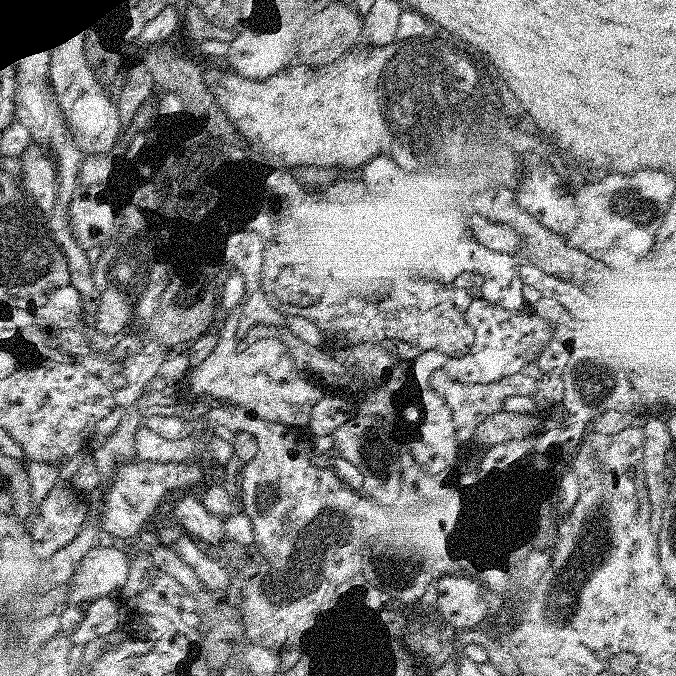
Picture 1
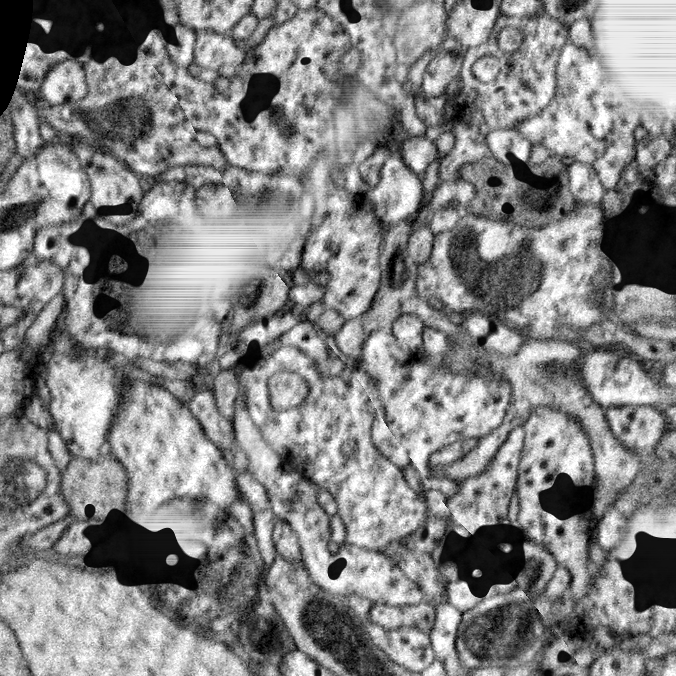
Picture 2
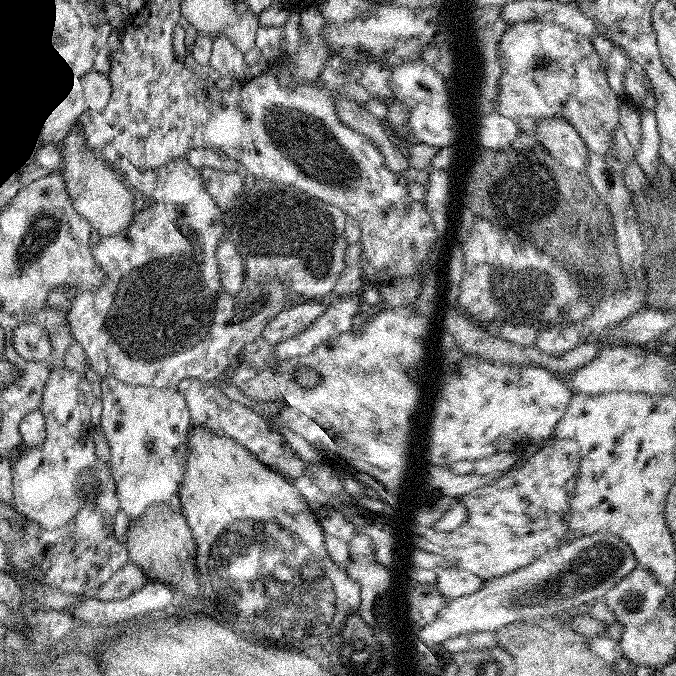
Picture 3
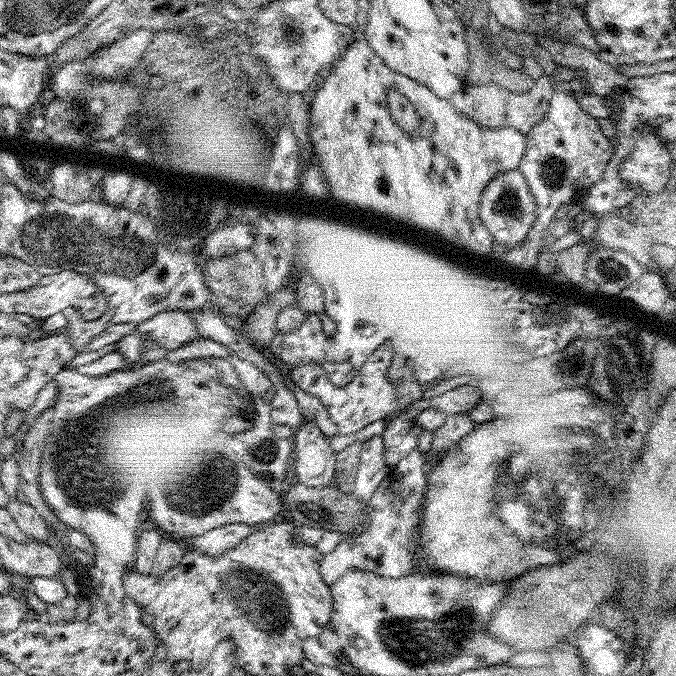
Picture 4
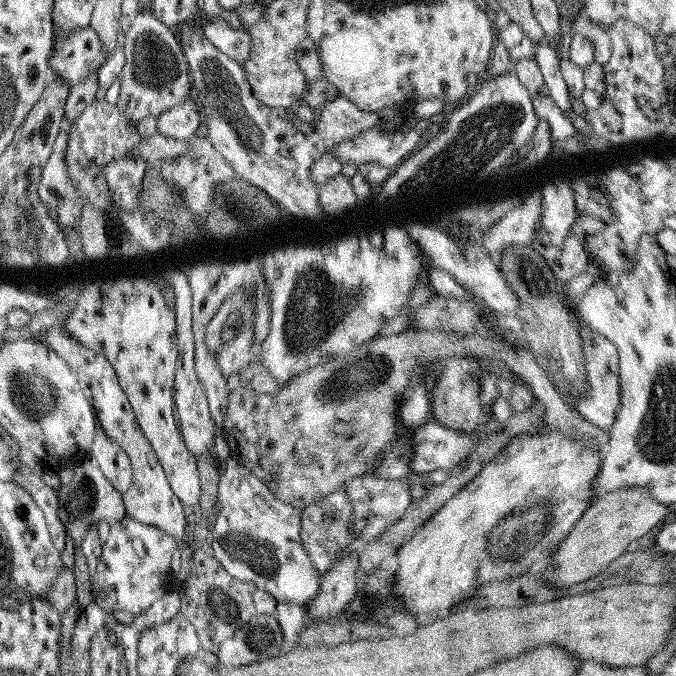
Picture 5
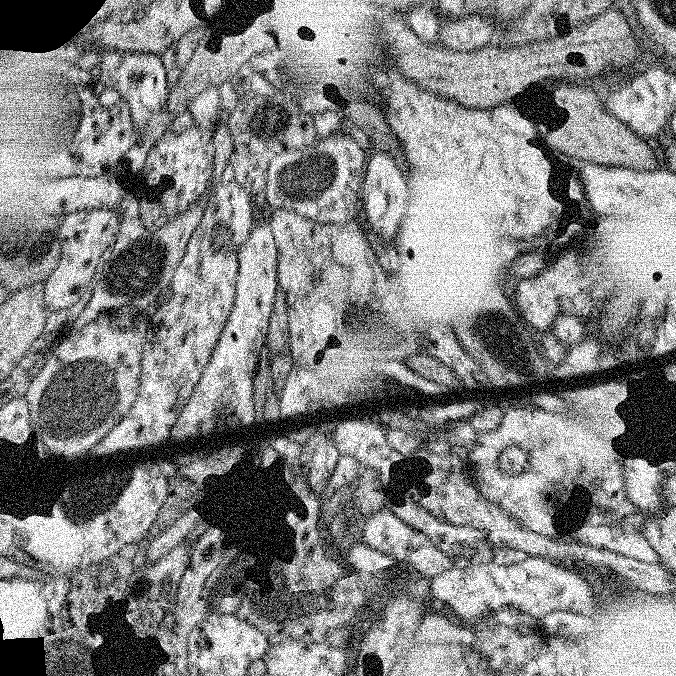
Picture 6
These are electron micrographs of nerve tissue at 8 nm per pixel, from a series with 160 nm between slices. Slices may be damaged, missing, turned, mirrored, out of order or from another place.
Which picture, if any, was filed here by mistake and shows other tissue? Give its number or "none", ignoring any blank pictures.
none

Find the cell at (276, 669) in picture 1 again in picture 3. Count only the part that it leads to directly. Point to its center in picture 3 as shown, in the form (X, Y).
(558, 138)

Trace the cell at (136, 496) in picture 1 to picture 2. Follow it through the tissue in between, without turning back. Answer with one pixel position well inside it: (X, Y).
(445, 68)

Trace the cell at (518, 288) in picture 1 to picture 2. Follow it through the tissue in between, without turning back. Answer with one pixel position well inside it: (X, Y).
(352, 571)

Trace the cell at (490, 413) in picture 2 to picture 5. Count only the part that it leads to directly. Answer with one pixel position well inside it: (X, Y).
(316, 307)

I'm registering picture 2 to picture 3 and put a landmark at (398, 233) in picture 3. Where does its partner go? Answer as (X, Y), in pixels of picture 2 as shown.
(347, 227)

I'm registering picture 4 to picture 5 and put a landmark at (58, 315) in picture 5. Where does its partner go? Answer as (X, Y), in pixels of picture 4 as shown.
(339, 53)

